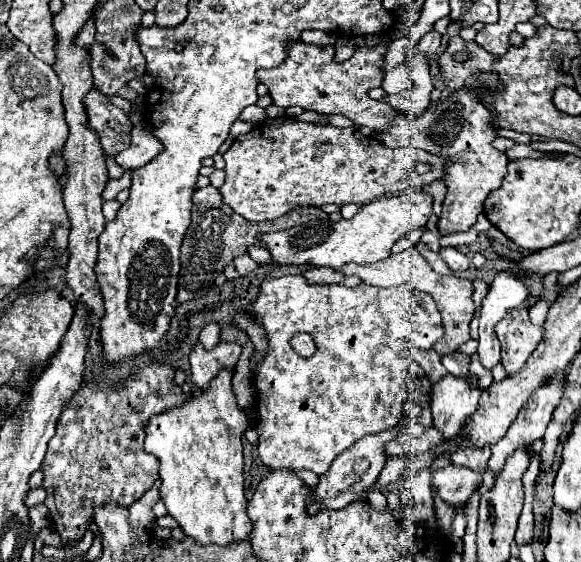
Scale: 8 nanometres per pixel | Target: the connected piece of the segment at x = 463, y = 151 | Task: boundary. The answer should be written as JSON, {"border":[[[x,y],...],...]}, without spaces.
{"border":[[[463,88],[447,98],[441,98],[439,102],[431,102],[431,106],[435,106],[435,110],[427,110],[419,118],[399,114],[399,120],[395,120],[395,128],[391,128],[389,134],[401,140],[401,146],[421,148],[439,158],[443,156],[451,160],[451,164],[445,168],[445,176],[441,178],[447,186],[447,194],[443,200],[441,218],[437,222],[439,236],[447,236],[453,232],[465,232],[477,222],[477,216],[483,212],[483,200],[489,192],[501,186],[501,180],[507,174],[509,158],[491,148],[495,124],[491,122],[491,112],[477,100],[475,92]]]}

